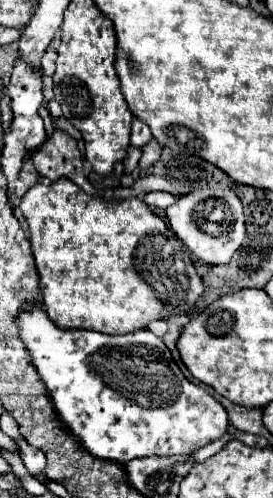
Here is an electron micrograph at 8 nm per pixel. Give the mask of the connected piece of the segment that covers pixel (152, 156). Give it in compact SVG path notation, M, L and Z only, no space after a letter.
M156 140L148 142L148 146L142 148L142 158L140 158L140 164L138 164L140 170L148 170L160 158L160 154L162 154L162 146Z

